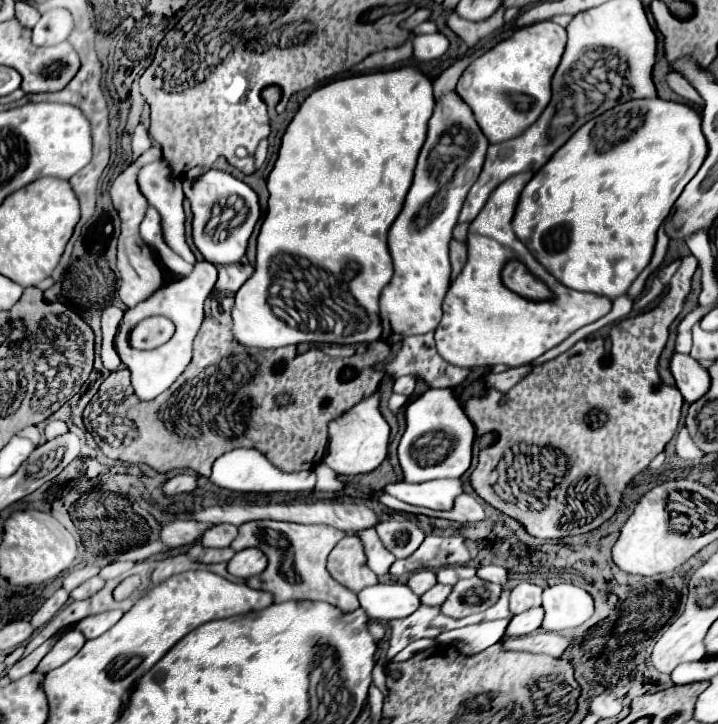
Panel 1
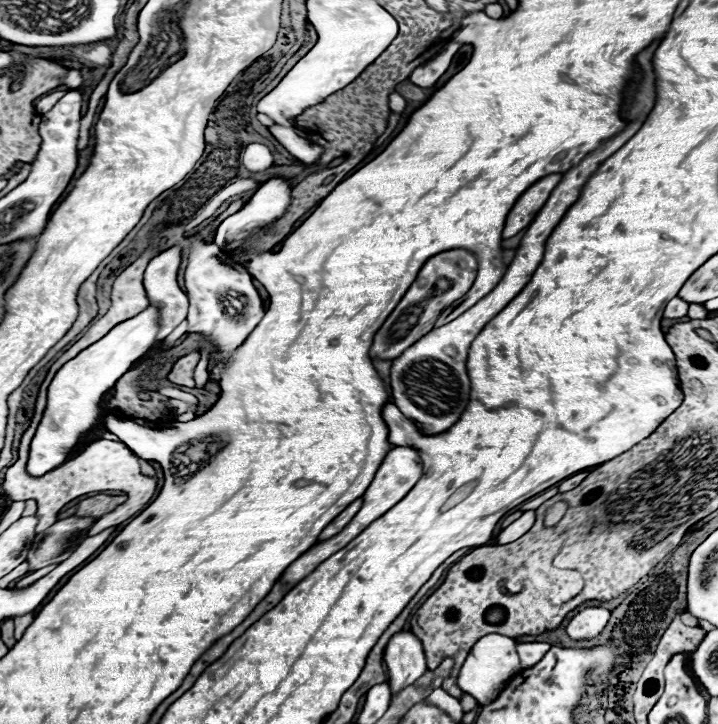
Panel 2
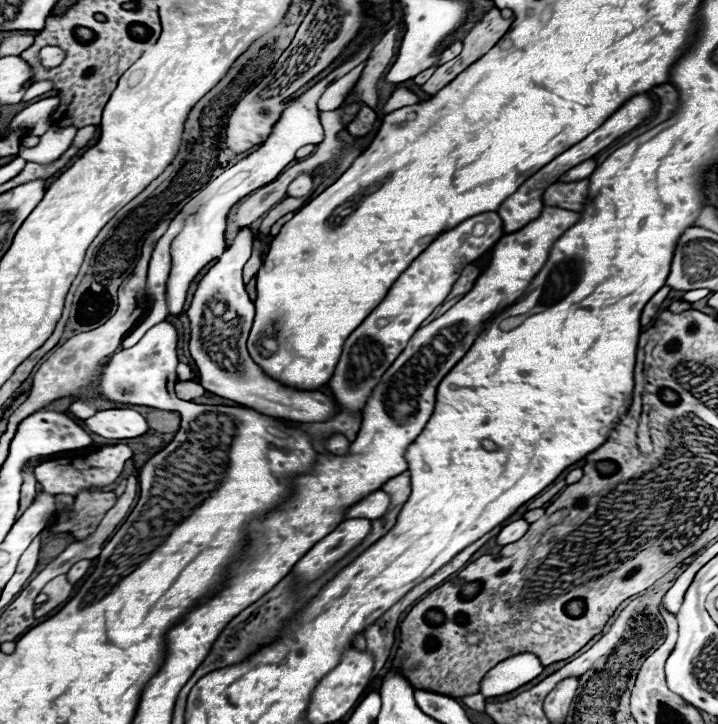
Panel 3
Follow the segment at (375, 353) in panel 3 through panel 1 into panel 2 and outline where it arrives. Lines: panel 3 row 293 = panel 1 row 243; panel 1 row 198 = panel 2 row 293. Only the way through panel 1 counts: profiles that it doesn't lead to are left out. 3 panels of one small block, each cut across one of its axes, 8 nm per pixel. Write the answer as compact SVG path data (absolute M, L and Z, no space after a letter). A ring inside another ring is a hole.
M458 248L458 250L446 250L436 256L432 256L420 270L414 284L408 288L408 292L402 296L398 306L390 312L390 316L384 320L384 324L378 328L376 336L372 338L372 360L394 360L398 358L408 346L412 346L416 340L420 340L424 334L428 334L434 328L434 322L438 320L440 312L448 308L454 300L462 298L474 278L476 278L478 260L472 252Z

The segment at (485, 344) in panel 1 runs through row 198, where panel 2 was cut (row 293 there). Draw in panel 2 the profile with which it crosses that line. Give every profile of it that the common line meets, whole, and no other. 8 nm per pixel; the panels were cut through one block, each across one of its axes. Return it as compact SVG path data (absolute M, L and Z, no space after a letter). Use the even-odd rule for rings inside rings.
M640 120L628 124L622 134L618 134L612 140L604 142L596 152L586 156L578 166L574 166L572 170L568 170L562 176L560 184L552 190L552 196L548 198L544 208L538 212L536 220L526 228L526 234L522 236L522 242L518 246L518 250L516 250L514 260L506 268L504 278L500 280L500 284L492 292L488 292L488 296L484 296L484 300L478 300L472 308L468 308L468 312L460 314L456 320L452 320L452 322L448 322L448 324L444 324L440 328L434 328L432 332L424 334L424 338L420 338L416 344L412 344L412 348L404 350L404 354L400 354L392 362L392 370L390 370L390 398L392 398L392 404L396 404L398 410L404 416L408 416L412 422L416 422L416 426L424 434L440 434L440 432L448 430L452 424L456 424L456 420L460 418L460 414L464 412L464 408L468 404L470 380L468 380L468 374L466 374L466 356L468 356L468 348L470 348L472 340L530 282L534 270L542 262L544 244L546 244L548 236L552 234L556 224L564 218L568 208L576 202L576 198L580 196L584 184L590 180L590 176L596 172L596 168L600 168L600 164L608 156L612 156L612 152L616 152L620 146L624 146L638 132L640 126L642 126ZM436 360L442 362L448 368L444 368L444 370L436 368Z

